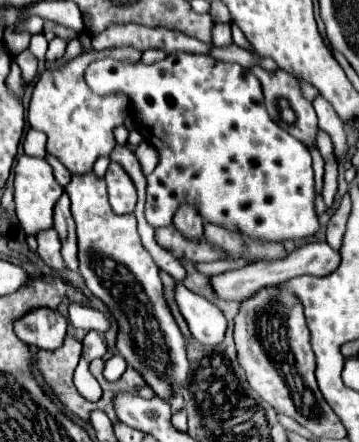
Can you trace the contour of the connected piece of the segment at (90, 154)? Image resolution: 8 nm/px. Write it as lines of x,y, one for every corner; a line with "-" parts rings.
132,46
120,48
106,48
106,50
90,50
78,58
68,60
62,68
44,70
38,76
38,82
32,92
30,108
28,108
28,122
34,130
44,130
48,136
48,154
54,154
72,174
88,174
92,172
94,162
100,156
110,156
112,148
116,146
114,128
122,126
128,116
128,100
122,94
110,96
96,96
84,84
84,70
90,62
98,58
112,56
116,60
132,60
138,62
142,52

